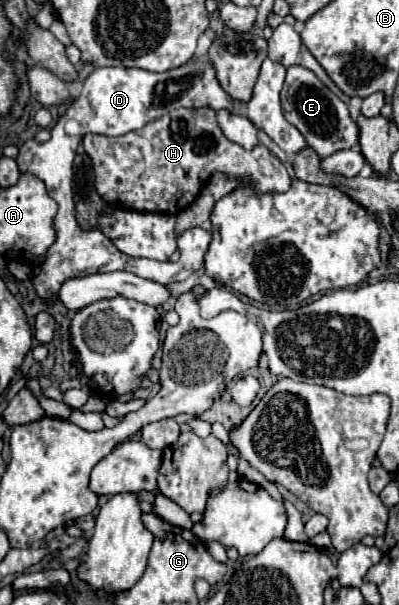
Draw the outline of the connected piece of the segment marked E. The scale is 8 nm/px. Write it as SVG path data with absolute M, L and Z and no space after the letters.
M295 64L287 68L287 78L281 90L281 108L285 118L303 134L307 146L311 146L321 158L327 158L343 148L353 148L359 142L359 128L349 116L345 102L303 66Z

